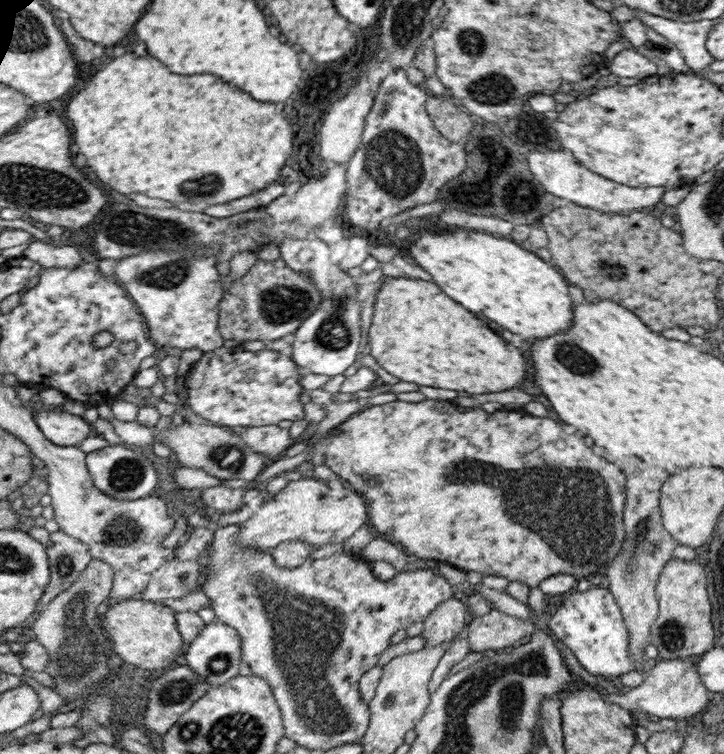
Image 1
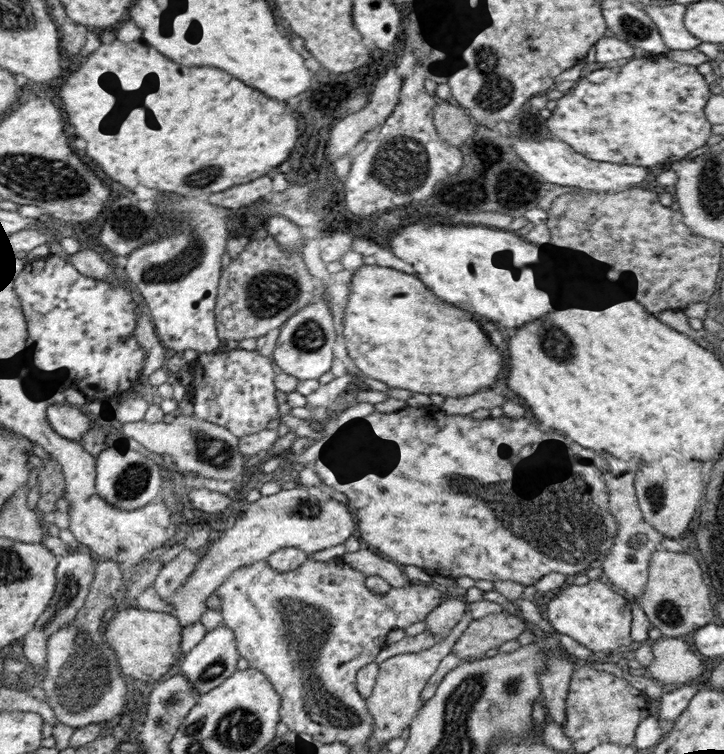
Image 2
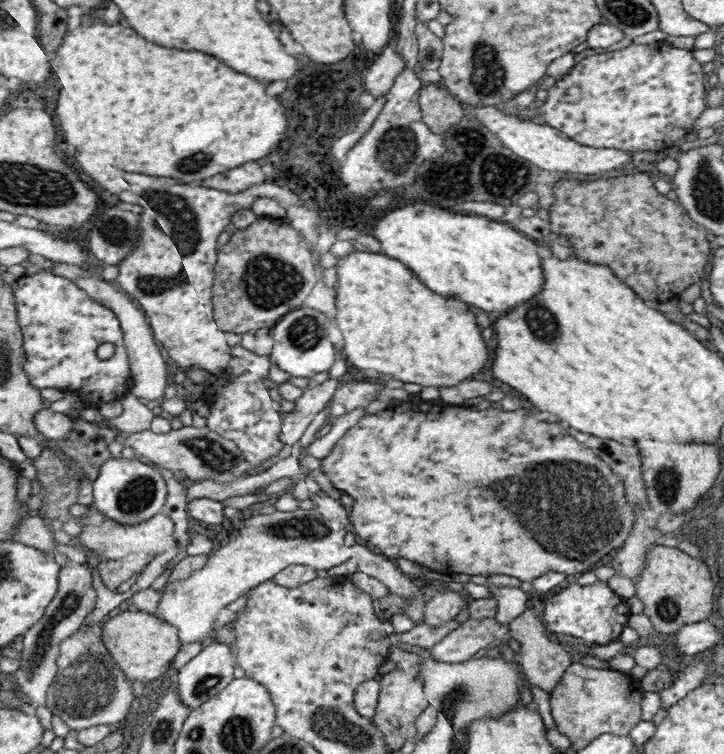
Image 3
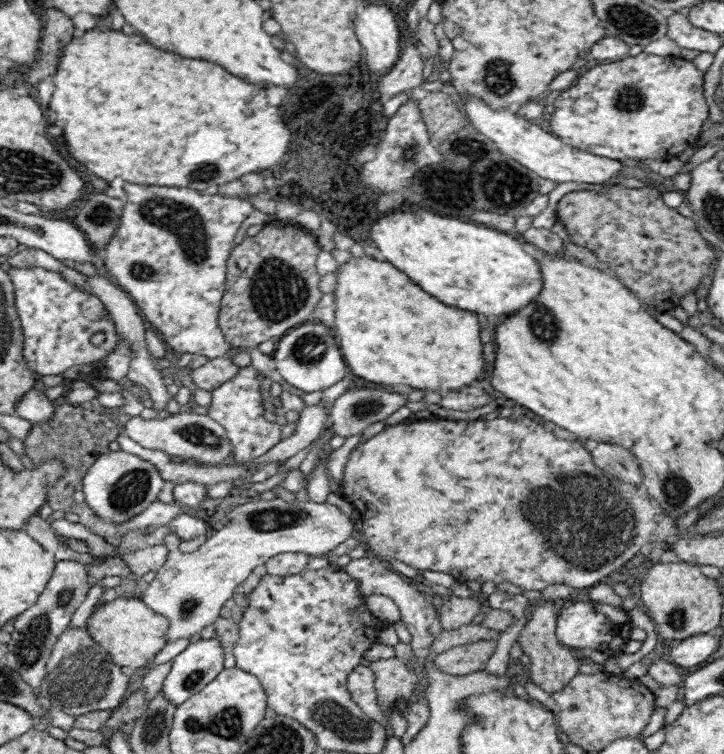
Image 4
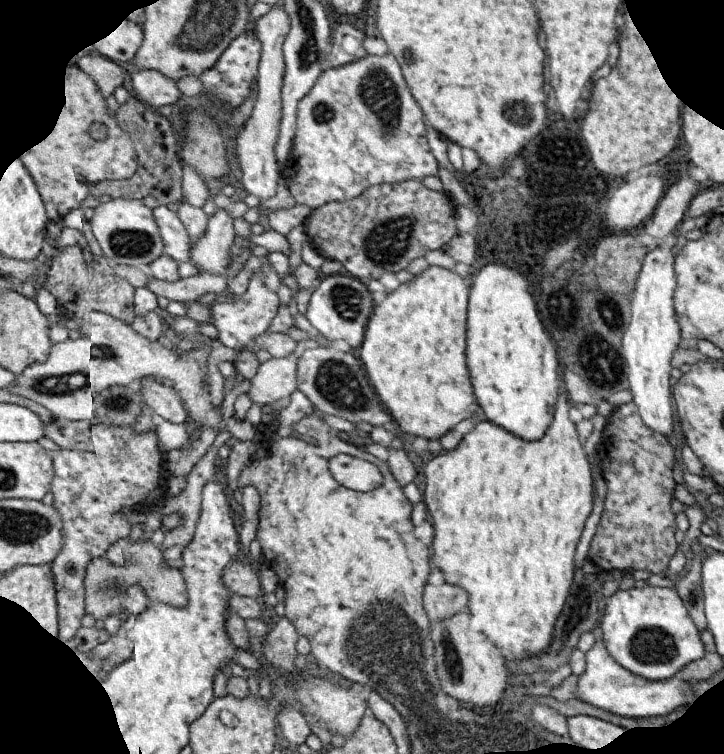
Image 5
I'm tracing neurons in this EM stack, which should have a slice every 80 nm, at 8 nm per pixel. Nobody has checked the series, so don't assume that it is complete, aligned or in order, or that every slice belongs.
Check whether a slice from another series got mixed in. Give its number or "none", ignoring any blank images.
none

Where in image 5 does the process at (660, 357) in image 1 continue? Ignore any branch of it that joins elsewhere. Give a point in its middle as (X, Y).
(507, 513)

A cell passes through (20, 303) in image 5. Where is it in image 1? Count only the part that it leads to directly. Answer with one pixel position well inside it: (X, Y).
(143, 634)

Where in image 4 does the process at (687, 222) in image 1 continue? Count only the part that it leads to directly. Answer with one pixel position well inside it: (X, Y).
(715, 203)

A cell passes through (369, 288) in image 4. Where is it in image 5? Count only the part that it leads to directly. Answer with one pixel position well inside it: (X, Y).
(412, 353)

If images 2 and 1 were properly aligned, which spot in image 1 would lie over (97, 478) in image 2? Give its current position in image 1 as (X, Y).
(91, 478)

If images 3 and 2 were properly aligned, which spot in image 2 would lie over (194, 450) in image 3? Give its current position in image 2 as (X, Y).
(187, 436)

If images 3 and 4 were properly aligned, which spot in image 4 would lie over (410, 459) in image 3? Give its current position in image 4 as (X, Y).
(417, 471)

